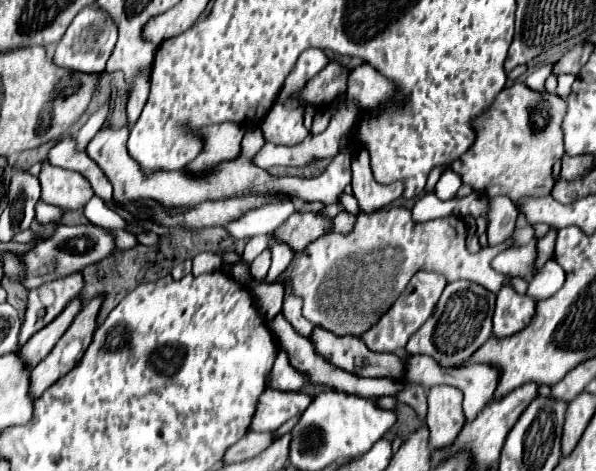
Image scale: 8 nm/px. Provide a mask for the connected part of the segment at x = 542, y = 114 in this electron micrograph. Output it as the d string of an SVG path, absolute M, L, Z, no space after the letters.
M513 83L499 93L499 99L491 109L491 113L475 123L475 127L479 127L479 137L471 151L451 163L451 169L461 175L465 185L487 197L505 193L519 203L521 197L527 195L549 195L555 185L553 165L565 155L561 123L567 111L567 101L555 93L539 93L531 91L525 83Z

